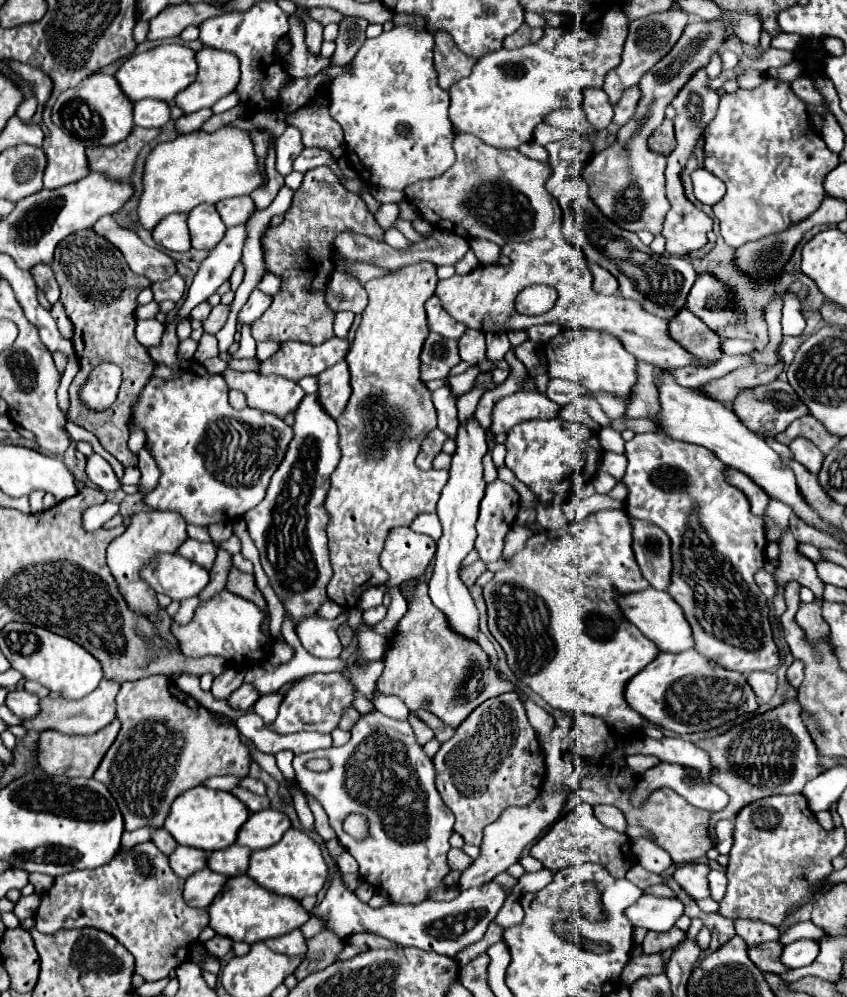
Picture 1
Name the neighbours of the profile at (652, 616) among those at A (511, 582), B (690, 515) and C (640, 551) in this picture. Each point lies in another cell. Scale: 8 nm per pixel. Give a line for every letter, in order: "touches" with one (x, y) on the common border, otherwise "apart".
A: touches (632, 622)
B: touches (684, 615)
C: touches (658, 588)

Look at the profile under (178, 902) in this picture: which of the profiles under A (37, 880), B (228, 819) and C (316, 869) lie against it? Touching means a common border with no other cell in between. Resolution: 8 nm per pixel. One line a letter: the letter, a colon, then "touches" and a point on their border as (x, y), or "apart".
A: touches (49, 887)
B: apart
C: apart

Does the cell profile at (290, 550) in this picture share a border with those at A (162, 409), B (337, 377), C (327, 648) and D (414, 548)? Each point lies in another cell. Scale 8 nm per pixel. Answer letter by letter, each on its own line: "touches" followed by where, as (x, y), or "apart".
A: touches (272, 474)
B: touches (323, 408)
C: touches (305, 615)
D: apart

